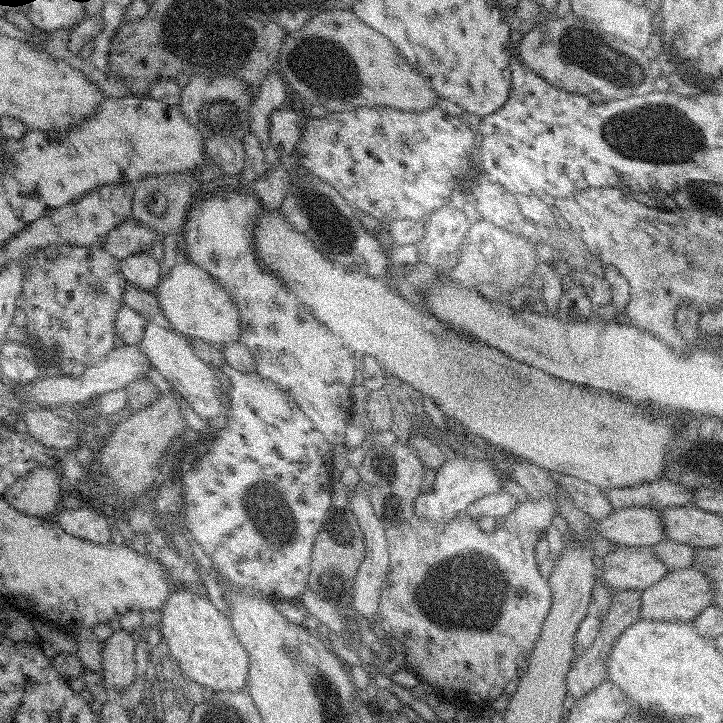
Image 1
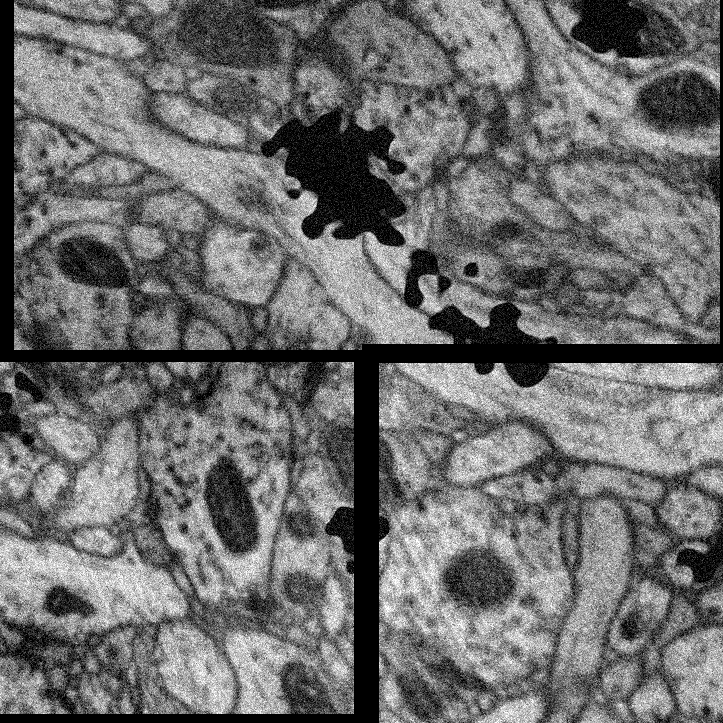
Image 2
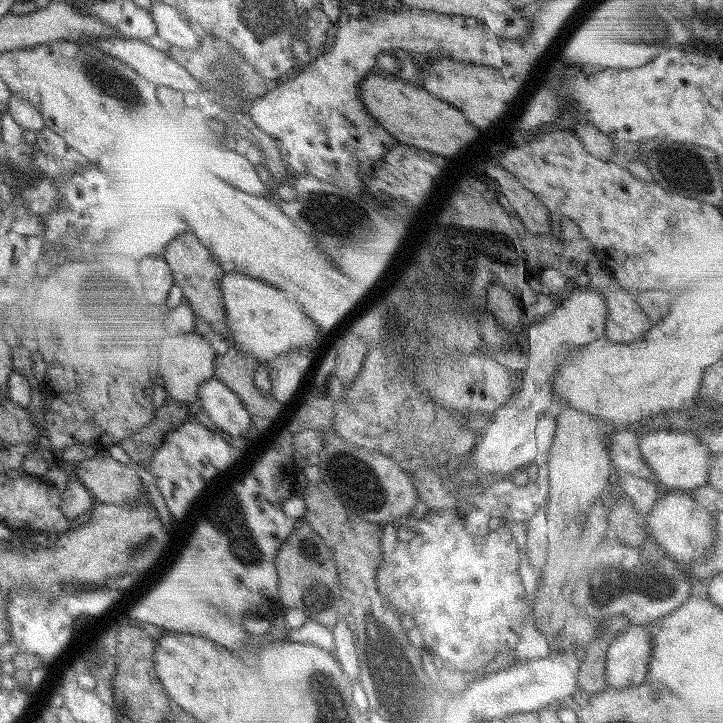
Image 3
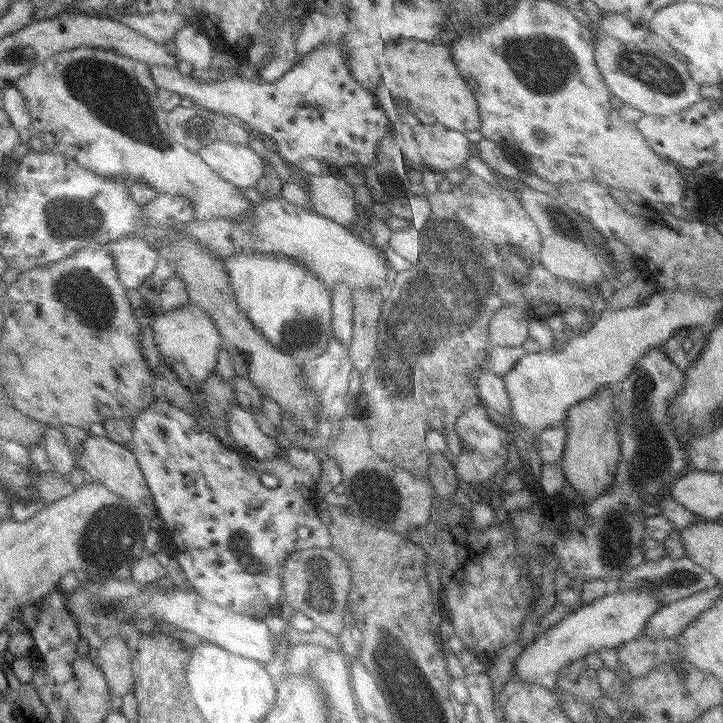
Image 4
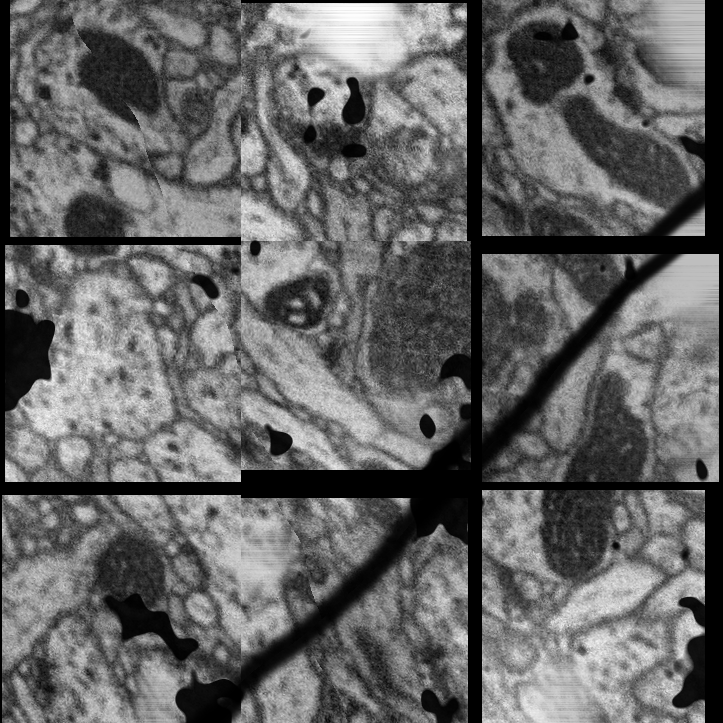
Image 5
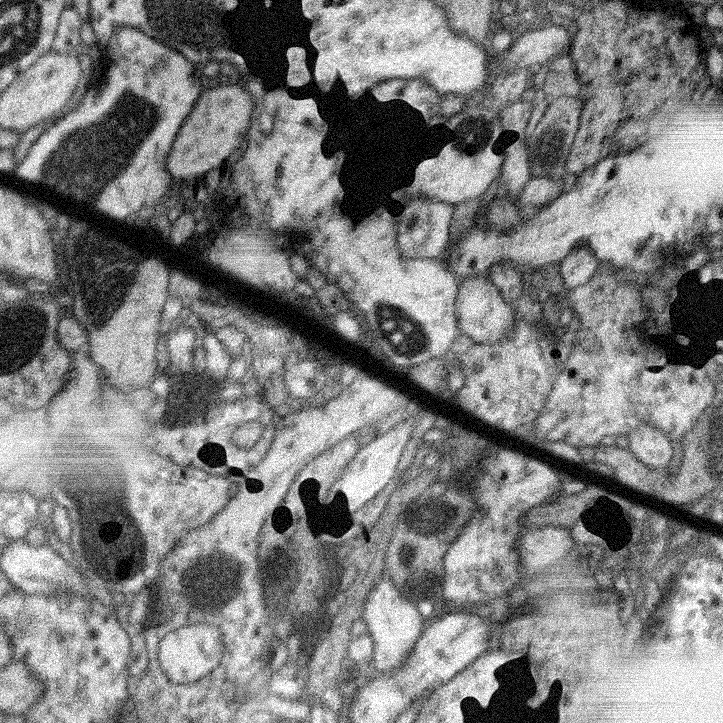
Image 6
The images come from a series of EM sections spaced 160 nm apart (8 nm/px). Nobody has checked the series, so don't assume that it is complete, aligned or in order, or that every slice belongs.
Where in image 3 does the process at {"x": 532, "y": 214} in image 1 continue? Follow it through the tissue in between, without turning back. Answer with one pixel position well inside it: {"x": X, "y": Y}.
{"x": 531, "y": 211}

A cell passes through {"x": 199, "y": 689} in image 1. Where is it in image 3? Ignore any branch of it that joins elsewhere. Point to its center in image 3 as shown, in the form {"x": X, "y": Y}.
{"x": 142, "y": 702}

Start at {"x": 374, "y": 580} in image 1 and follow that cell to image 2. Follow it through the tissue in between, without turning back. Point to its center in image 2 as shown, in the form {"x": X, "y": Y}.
{"x": 336, "y": 607}

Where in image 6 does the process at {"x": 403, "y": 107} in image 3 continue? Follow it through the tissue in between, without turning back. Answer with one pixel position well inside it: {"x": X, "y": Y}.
{"x": 213, "y": 130}

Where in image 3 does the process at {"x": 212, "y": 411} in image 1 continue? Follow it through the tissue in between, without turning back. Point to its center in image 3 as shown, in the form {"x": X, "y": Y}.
{"x": 224, "y": 408}

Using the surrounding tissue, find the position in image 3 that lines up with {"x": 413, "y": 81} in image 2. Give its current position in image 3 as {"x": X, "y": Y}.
{"x": 424, "y": 142}

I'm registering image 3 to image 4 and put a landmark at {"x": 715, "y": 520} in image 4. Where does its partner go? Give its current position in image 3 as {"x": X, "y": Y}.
{"x": 706, "y": 486}

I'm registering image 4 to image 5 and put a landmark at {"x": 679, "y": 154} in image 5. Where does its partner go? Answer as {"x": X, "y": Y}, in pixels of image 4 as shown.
{"x": 684, "y": 155}

